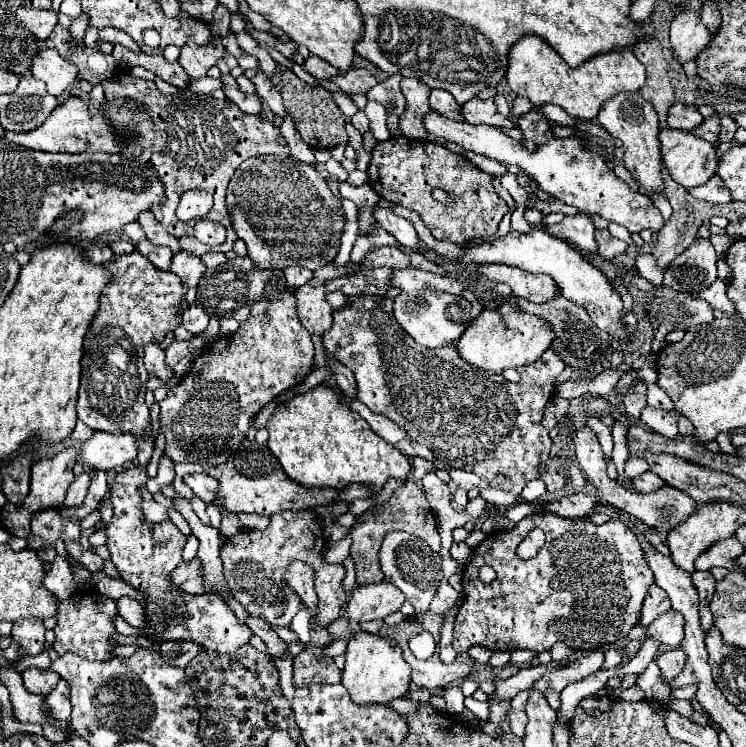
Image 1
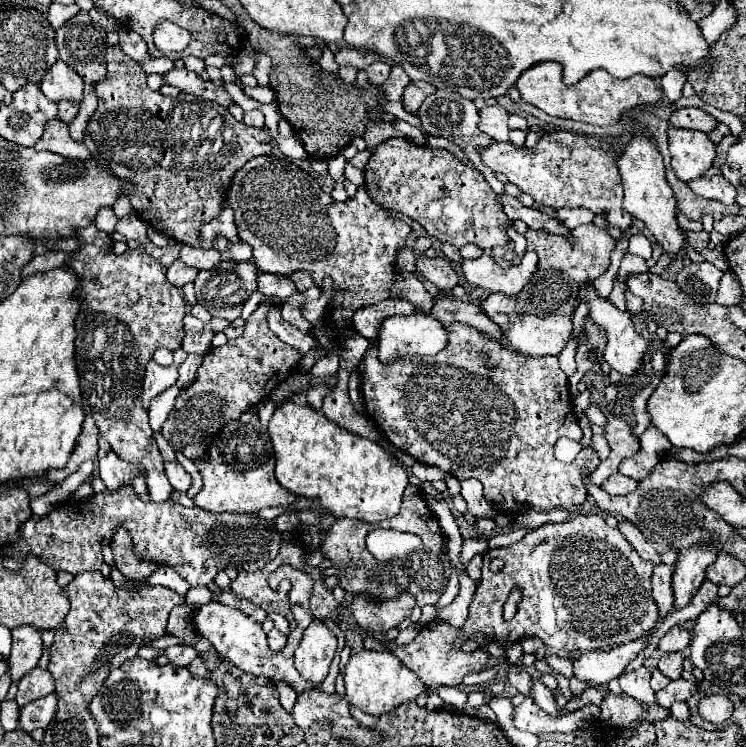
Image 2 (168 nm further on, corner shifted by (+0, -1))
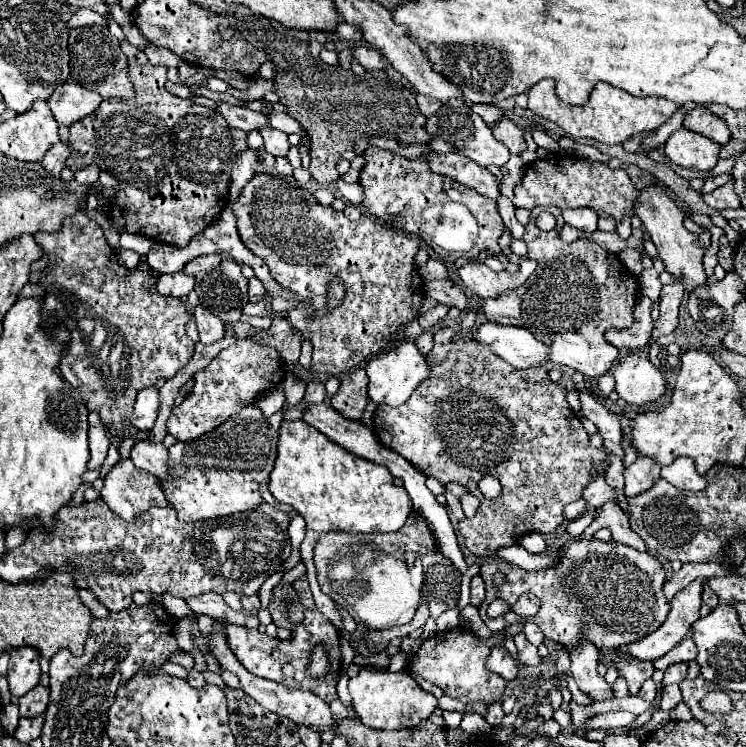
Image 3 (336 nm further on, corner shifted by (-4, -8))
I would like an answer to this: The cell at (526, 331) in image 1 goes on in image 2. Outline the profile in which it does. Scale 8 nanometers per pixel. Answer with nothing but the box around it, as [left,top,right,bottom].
[490,224,616,356]

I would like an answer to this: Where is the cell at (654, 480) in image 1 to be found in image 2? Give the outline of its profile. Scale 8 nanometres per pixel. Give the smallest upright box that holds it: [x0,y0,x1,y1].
[602,474,638,496]

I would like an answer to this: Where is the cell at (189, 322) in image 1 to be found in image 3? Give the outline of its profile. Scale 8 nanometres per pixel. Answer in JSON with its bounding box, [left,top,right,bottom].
[194,305,224,343]

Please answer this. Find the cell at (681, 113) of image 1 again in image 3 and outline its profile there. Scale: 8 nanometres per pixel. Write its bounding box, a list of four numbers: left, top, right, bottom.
[684,107,730,145]

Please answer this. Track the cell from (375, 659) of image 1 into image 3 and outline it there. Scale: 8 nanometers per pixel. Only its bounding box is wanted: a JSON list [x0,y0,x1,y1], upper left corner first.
[350,667,436,729]

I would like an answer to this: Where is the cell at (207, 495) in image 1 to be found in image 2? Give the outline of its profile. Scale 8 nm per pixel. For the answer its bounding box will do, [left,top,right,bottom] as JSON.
[166,462,192,492]

